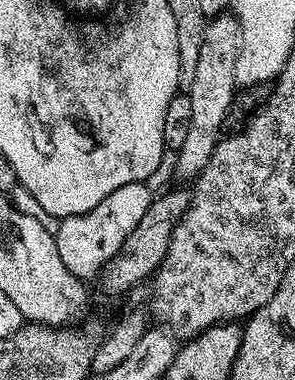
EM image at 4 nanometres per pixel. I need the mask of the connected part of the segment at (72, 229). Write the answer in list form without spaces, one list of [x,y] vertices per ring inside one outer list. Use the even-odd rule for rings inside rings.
[[[133,182],[118,186],[116,192],[108,192],[96,208],[92,208],[83,214],[68,216],[58,223],[57,233],[54,234],[54,243],[60,252],[60,260],[78,278],[89,280],[90,277],[101,275],[103,266],[120,252],[124,240],[140,224],[144,212],[150,207],[152,201],[152,191],[147,188],[145,182]]]

